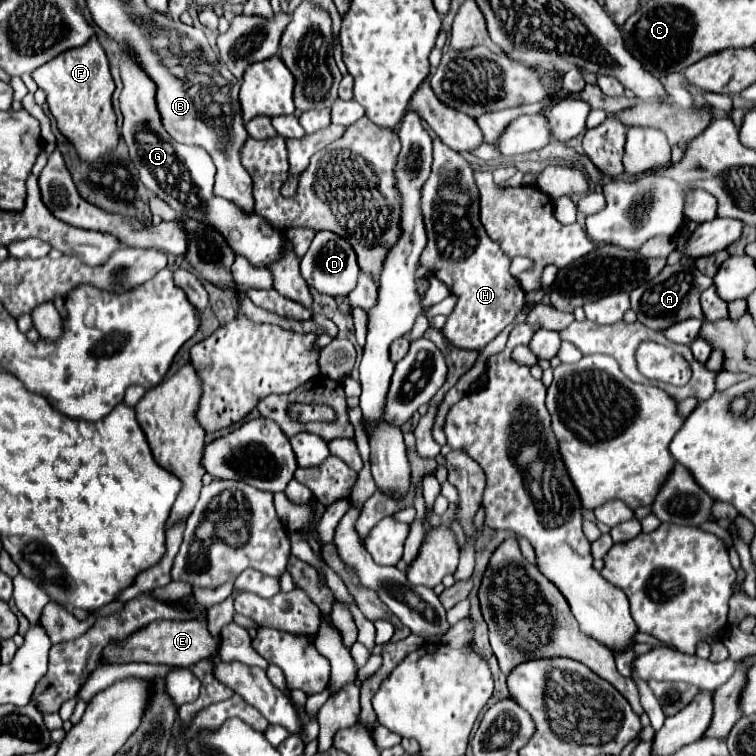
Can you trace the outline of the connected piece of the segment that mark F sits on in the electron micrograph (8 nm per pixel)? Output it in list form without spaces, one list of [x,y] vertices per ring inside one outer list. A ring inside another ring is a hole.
[[[92,36],[90,42],[86,42],[82,48],[78,46],[76,50],[58,54],[52,58],[52,62],[46,62],[34,70],[32,78],[36,80],[38,88],[46,92],[48,108],[56,118],[60,132],[76,146],[80,158],[92,162],[108,150],[116,148],[120,138],[116,128],[116,114],[112,108],[112,92],[116,86],[110,76],[108,58],[96,36]]]

